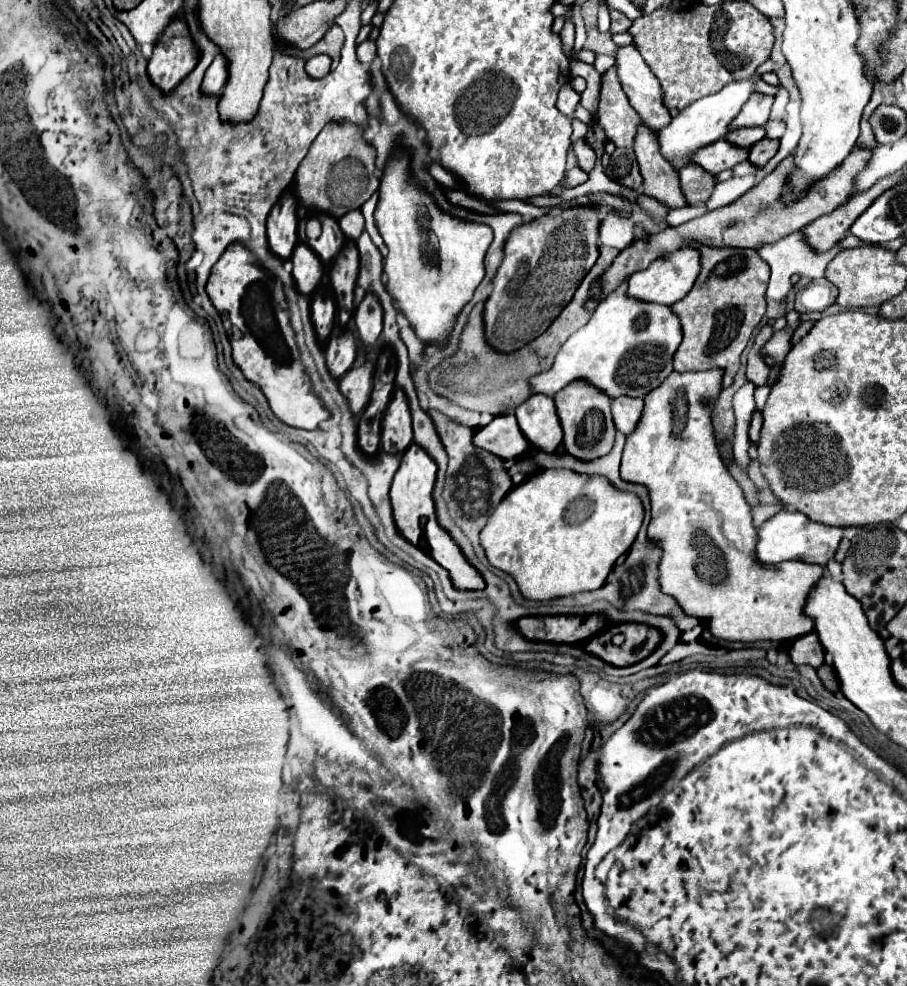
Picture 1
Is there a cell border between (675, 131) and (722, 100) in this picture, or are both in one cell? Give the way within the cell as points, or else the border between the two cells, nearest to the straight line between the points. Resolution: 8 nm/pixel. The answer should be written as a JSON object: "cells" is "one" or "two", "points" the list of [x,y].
{"cells":"one","points":[[699,121]]}

